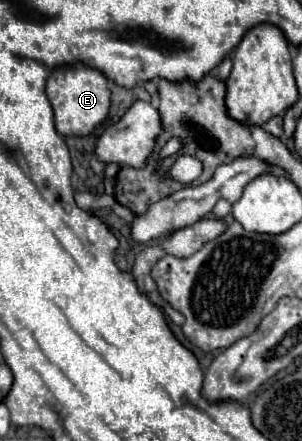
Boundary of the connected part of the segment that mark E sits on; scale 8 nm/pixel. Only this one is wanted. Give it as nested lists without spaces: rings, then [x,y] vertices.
[[[75,64],[77,68],[59,68],[53,70],[53,74],[47,80],[47,96],[53,106],[55,114],[55,128],[61,136],[87,136],[93,132],[97,124],[101,124],[109,112],[109,90],[107,90],[107,78],[93,68],[83,68],[83,64]]]

